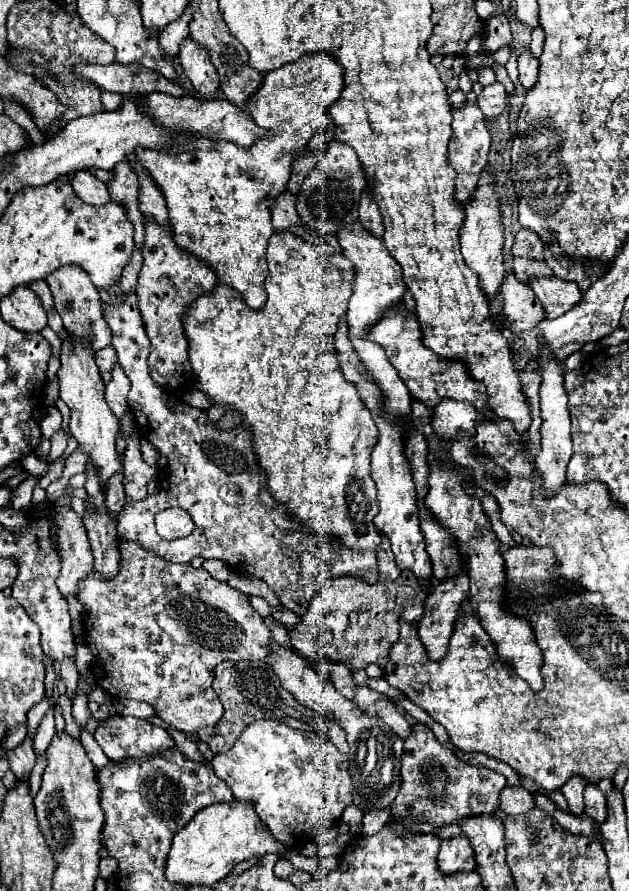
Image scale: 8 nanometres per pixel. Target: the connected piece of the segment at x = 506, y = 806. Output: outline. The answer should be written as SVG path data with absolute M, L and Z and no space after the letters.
M507 786L503 792L501 792L501 810L507 814L507 816L521 816L521 814L527 814L529 810L533 810L535 802L533 802L533 796L529 794L529 790L521 788L521 786Z

